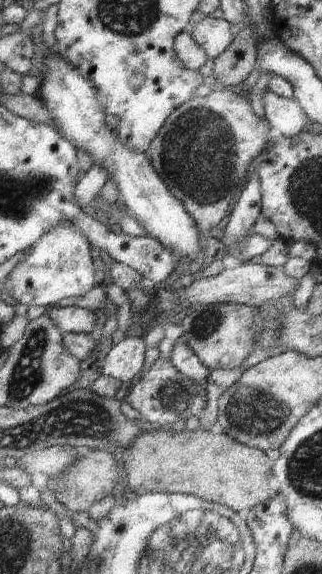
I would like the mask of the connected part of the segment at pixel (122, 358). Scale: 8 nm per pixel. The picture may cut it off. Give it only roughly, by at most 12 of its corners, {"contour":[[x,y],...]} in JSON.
{"contour":[[129,337],[106,355],[102,373],[119,382],[145,367],[148,346]]}

